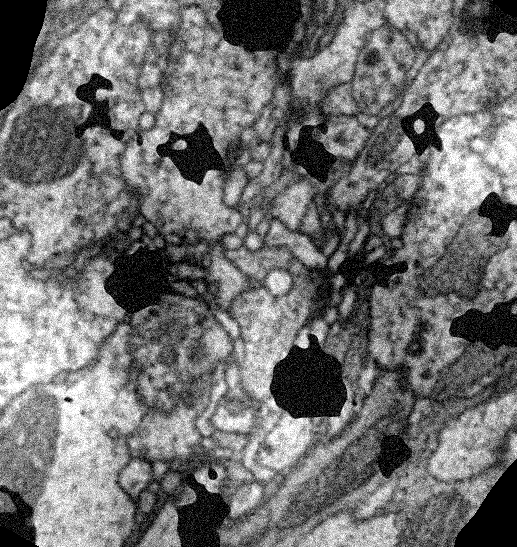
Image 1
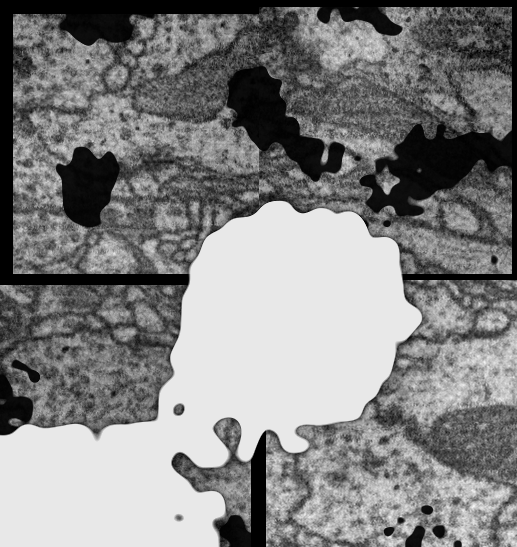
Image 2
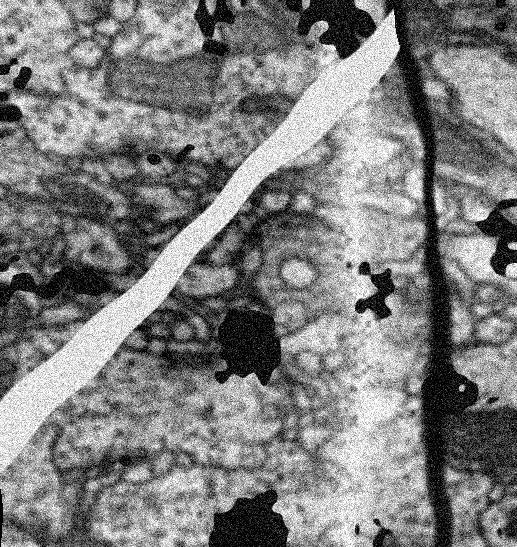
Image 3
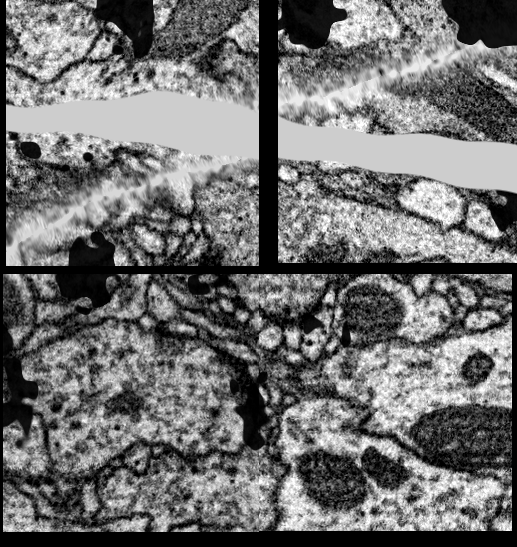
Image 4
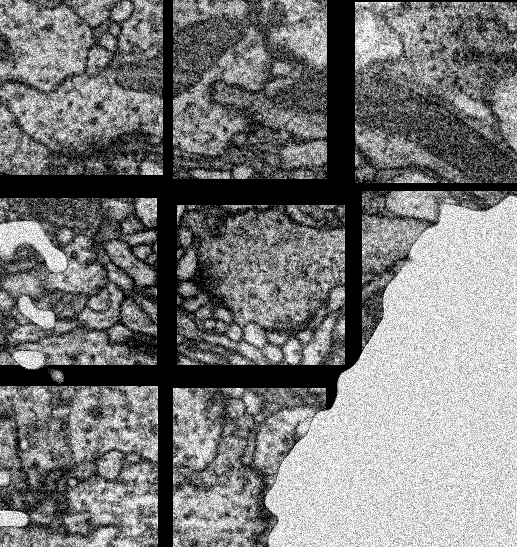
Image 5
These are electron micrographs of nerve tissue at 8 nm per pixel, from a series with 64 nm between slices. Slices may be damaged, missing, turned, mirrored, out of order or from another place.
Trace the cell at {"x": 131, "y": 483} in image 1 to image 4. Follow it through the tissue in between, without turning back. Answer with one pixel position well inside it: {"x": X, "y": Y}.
{"x": 481, "y": 319}

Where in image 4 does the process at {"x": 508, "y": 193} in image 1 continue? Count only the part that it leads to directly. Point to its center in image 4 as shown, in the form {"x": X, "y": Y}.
{"x": 103, "y": 48}

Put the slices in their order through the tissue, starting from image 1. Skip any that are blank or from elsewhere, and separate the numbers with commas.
1, 3, 2, 5, 4

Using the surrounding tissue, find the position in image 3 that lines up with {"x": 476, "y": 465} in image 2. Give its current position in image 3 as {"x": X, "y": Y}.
{"x": 459, "y": 461}

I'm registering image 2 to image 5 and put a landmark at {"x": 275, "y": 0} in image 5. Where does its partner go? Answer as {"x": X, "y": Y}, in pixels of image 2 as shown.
{"x": 288, "y": 11}

